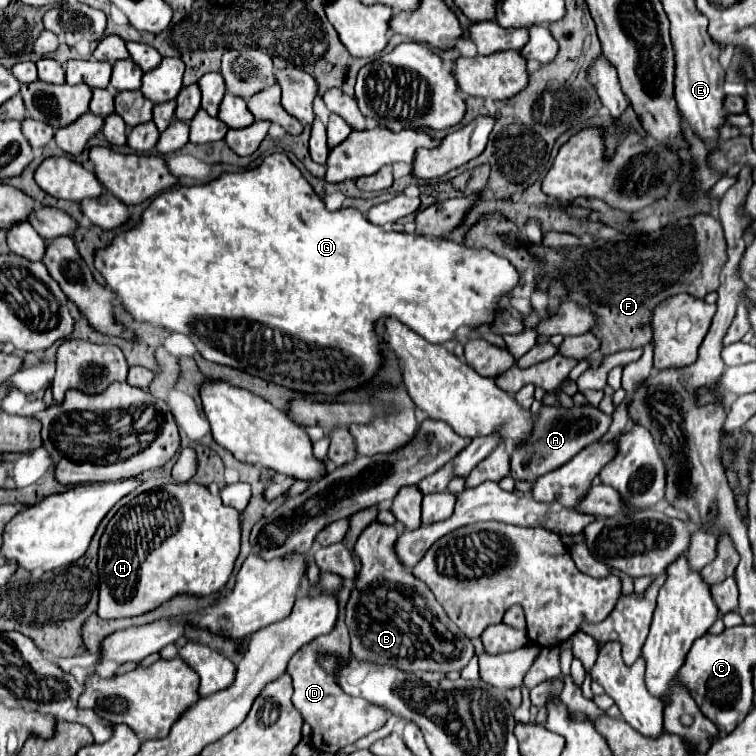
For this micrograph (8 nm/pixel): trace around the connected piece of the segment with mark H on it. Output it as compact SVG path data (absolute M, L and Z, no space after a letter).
M184 482L184 484L162 484L154 490L142 492L134 498L134 506L122 506L112 520L108 522L102 538L100 538L100 550L98 550L98 574L100 574L100 602L98 602L98 616L104 620L110 618L128 618L128 616L138 616L144 614L148 610L154 610L158 604L166 602L168 598L172 598L174 594L198 594L198 596L208 596L212 592L218 592L224 588L224 584L228 582L232 568L234 568L234 560L238 558L240 552L240 512L236 508L224 506L220 496L210 494L210 490L202 484L196 482Z

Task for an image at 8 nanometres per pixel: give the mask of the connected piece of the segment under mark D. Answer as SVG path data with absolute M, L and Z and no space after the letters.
M342 588L334 592L340 602L340 618L336 628L328 636L320 636L312 640L310 644L302 646L288 662L286 672L292 676L294 682L294 696L292 704L296 710L302 714L304 722L310 724L312 728L312 744L318 752L338 752L340 748L356 742L358 738L382 728L388 720L386 712L374 704L368 704L362 698L352 698L342 692L342 688L336 684L332 676L328 676L318 664L316 664L316 654L318 652L332 652L336 656L342 656L344 660L350 656L350 638L348 638L348 628L344 624L344 604L348 600L348 588Z

